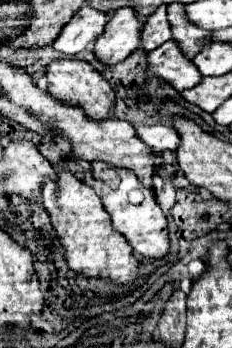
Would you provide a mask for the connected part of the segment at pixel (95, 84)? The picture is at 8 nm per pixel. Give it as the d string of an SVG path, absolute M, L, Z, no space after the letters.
M52 61L46 69L46 79L48 79L48 93L64 103L64 105L74 105L84 111L84 115L92 121L102 121L108 119L108 113L114 105L114 91L110 83L86 61Z

